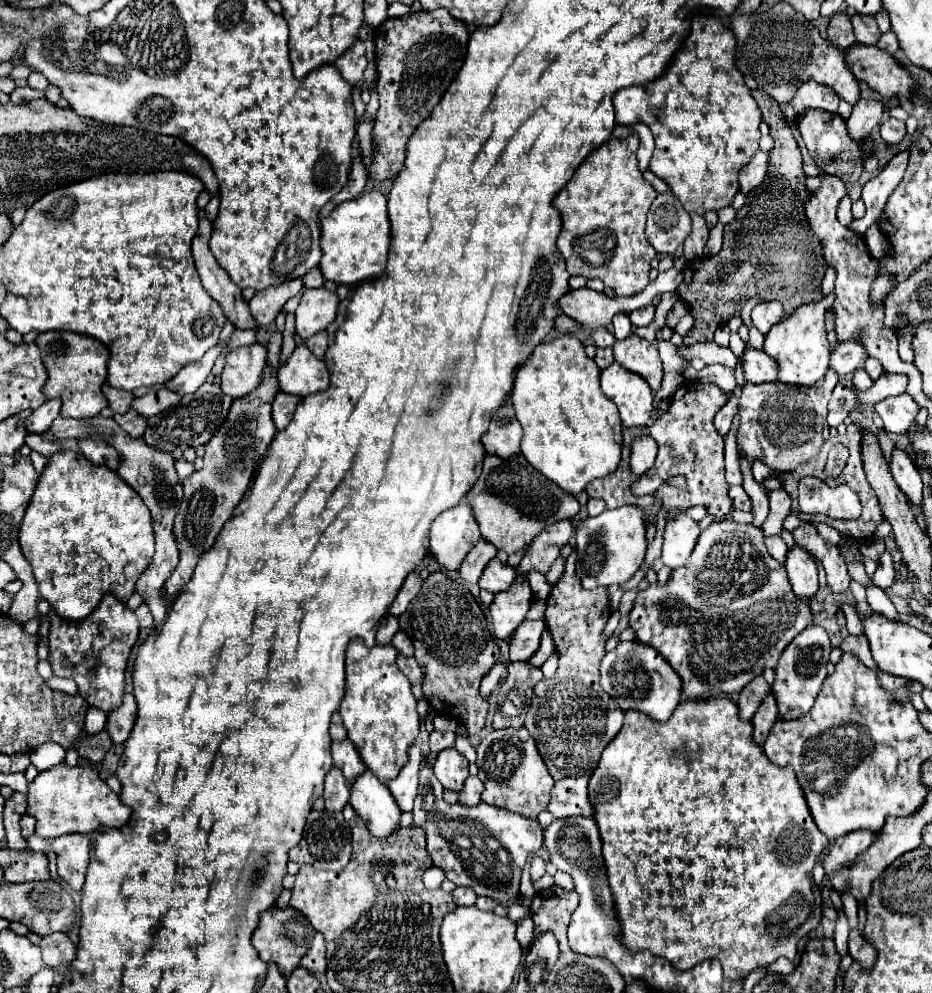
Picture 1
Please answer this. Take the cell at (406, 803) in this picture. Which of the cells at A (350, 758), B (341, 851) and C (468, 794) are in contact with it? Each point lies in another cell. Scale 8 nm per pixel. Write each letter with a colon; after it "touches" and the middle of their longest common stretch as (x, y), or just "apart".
A: apart
B: apart
C: apart

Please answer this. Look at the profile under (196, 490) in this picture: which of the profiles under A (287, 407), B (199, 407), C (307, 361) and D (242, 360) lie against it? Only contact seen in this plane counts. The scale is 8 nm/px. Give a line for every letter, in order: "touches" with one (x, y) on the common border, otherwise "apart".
A: touches (271, 411)
B: touches (221, 423)
C: touches (278, 379)
D: touches (255, 387)

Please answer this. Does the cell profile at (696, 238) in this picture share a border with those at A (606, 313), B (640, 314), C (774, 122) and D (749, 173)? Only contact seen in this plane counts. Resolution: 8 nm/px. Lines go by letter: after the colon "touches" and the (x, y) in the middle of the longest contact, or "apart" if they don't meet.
A: apart
B: apart
C: touches (696, 258)
D: apart

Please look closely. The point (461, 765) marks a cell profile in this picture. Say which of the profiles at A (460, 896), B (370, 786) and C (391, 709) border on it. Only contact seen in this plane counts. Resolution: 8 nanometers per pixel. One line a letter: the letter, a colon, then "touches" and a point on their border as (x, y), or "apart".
A: apart
B: apart
C: apart

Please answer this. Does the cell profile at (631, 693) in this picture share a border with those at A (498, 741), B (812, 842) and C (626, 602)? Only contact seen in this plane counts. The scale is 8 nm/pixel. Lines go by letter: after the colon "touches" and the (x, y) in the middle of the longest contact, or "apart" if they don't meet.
A: apart
B: touches (652, 716)
C: apart

